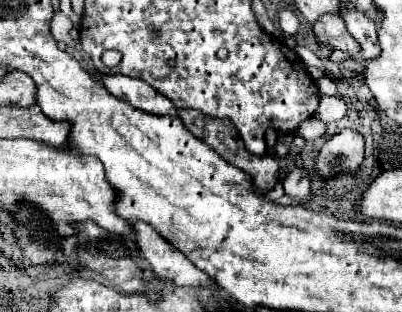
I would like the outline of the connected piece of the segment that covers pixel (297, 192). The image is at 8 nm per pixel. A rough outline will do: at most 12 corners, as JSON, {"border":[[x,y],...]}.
{"border":[[295,167],[283,179],[285,195],[297,203],[311,197],[309,173]]}

